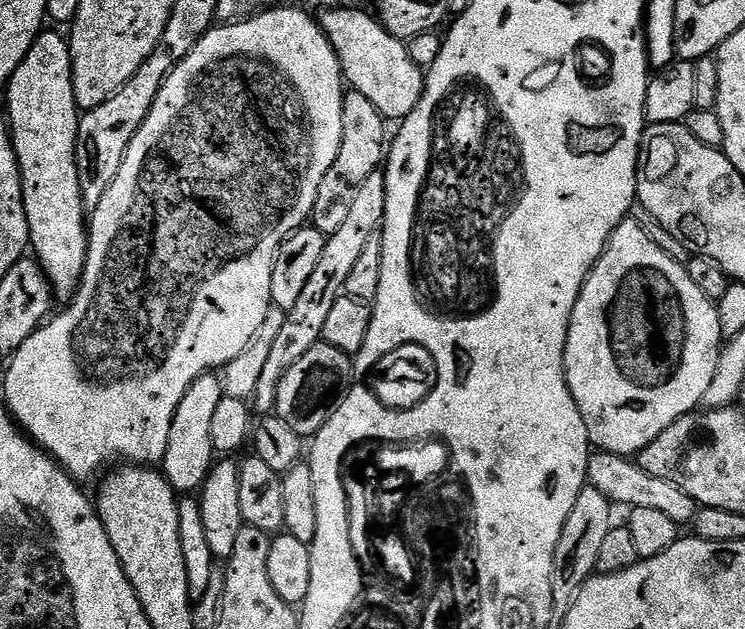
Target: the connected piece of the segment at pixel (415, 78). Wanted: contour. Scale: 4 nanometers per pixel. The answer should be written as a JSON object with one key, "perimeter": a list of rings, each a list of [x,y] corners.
{"perimeter":[[[347,6],[326,8],[319,13],[318,23],[336,52],[347,87],[370,98],[385,121],[403,122],[424,96],[426,72],[410,58],[408,44],[387,32],[379,19],[368,12]]]}

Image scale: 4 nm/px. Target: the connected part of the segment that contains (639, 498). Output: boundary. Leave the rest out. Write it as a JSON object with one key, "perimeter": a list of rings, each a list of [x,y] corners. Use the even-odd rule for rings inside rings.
{"perimeter":[[[593,451],[588,457],[588,484],[594,490],[606,494],[613,505],[624,507],[624,510],[641,508],[642,510],[662,510],[671,520],[681,526],[691,525],[696,517],[698,505],[684,488],[674,482],[666,482],[666,478],[654,478],[654,474],[646,474],[635,459],[619,456],[613,452]]]}

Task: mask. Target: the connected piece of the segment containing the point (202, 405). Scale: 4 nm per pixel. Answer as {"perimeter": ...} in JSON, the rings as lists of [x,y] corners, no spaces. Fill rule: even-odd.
{"perimeter":[[[205,374],[189,386],[170,426],[170,442],[162,461],[162,474],[168,485],[178,494],[195,493],[203,486],[208,471],[214,463],[214,453],[210,442],[210,425],[214,423],[214,409],[225,395],[221,377],[216,374]]]}

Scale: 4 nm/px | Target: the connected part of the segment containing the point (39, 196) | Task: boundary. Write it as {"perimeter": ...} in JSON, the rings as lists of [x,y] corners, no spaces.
{"perimeter":[[[41,31],[30,46],[26,58],[14,70],[8,80],[8,128],[12,131],[14,154],[20,167],[22,182],[22,198],[26,206],[26,222],[30,226],[28,243],[34,253],[34,259],[40,265],[48,286],[55,299],[63,302],[71,301],[80,287],[80,279],[88,261],[88,229],[86,209],[82,190],[78,182],[78,166],[76,165],[76,139],[80,125],[81,109],[76,106],[74,98],[74,82],[72,81],[72,50],[67,39],[64,40],[56,32]]]}

